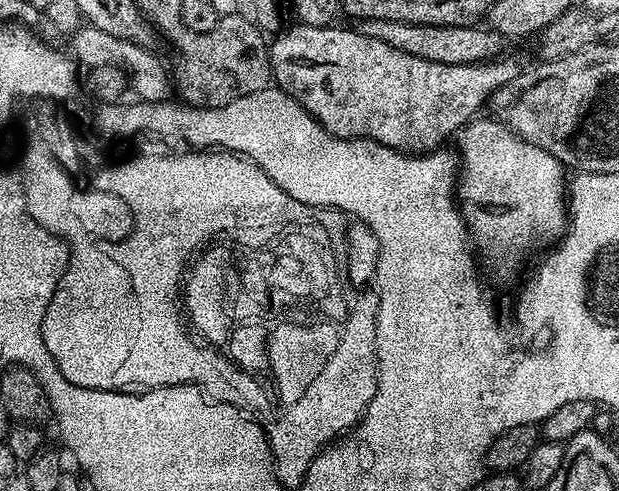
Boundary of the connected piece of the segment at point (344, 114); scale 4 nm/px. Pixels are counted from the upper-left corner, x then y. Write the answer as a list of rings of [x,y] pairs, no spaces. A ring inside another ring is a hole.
[[[300,22],[294,28],[286,27],[272,37],[269,44],[269,66],[276,87],[298,100],[321,127],[333,136],[374,140],[400,152],[424,154],[435,152],[449,135],[460,133],[465,125],[478,115],[481,107],[507,82],[523,70],[513,56],[502,54],[483,64],[444,64],[403,54],[379,38],[367,38],[360,30],[336,26],[319,27]]]

